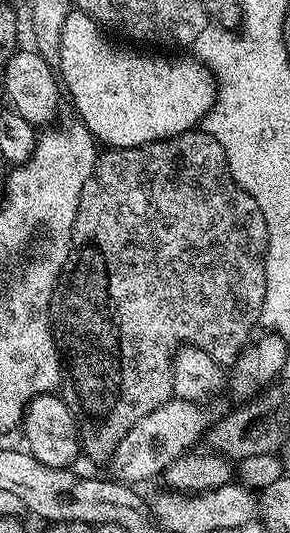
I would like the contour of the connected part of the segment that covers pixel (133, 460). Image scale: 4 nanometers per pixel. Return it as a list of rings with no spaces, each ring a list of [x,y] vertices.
[[[172,397],[165,405],[153,409],[149,417],[141,417],[133,429],[121,439],[121,445],[113,453],[109,461],[110,474],[116,480],[128,485],[140,485],[154,475],[162,476],[168,465],[180,455],[186,455],[198,439],[204,438],[209,427],[209,419],[203,416],[198,402],[190,399],[177,399]]]

